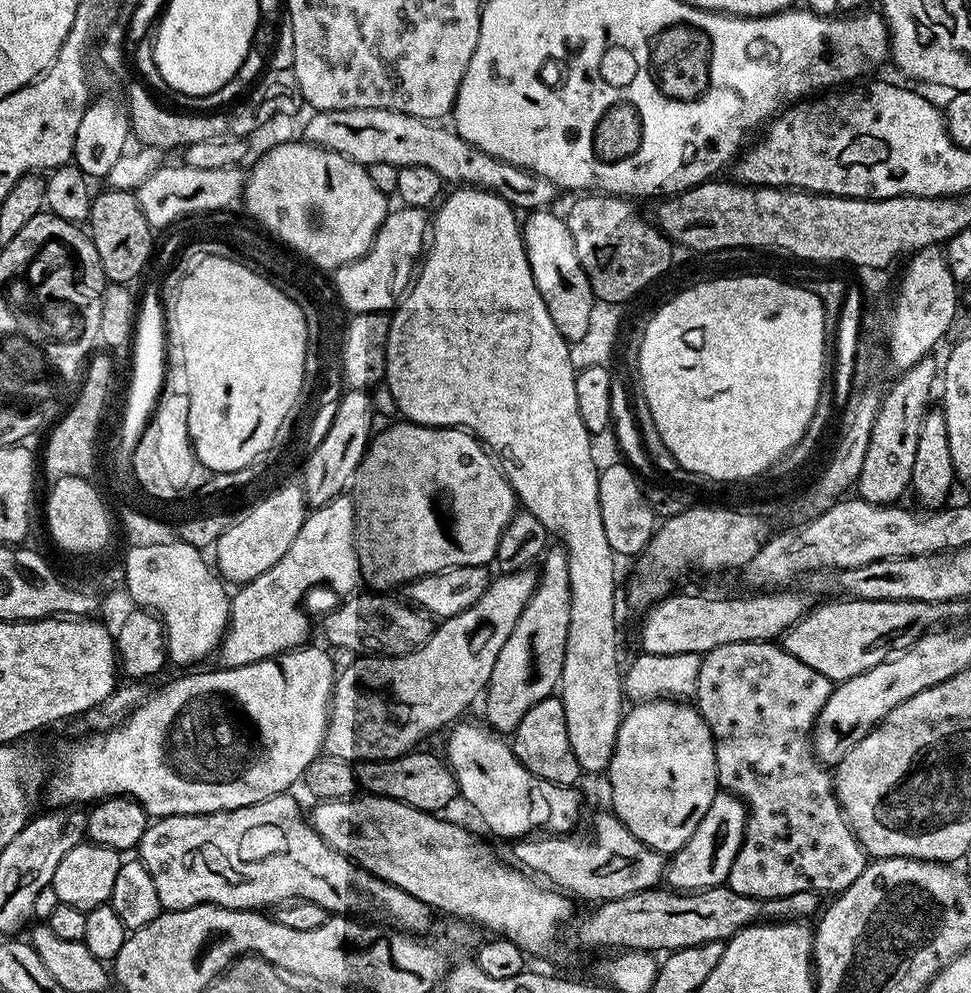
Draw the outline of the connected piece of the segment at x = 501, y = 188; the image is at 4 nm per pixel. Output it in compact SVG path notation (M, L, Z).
M381 108L313 111L311 115L304 128L303 139L307 143L342 154L356 164L367 166L374 162L390 162L390 166L395 168L430 166L430 170L435 170L438 178L449 185L485 188L488 192L498 194L498 198L517 210L547 209L551 205L548 203L558 195L557 186L550 182L550 178L542 178L542 174L528 172L525 168L502 162L502 158L494 158L478 150L451 127L443 128L445 125L440 122Z

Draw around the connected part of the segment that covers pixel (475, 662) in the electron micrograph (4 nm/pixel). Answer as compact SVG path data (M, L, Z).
M535 567L523 568L517 572L506 572L489 583L484 596L474 606L441 619L433 627L432 636L418 650L401 656L369 656L356 658L353 664L339 669L336 684L332 687L332 702L328 718L328 729L324 735L323 751L334 758L349 762L361 760L389 760L405 756L435 732L443 733L449 726L455 725L460 716L472 703L485 695L490 674L494 674L494 662L498 662L498 653L506 646L510 630L536 589L538 572Z

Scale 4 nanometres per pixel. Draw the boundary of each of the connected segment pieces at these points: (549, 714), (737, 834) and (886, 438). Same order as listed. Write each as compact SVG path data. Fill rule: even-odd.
M559 695L547 696L542 702L530 706L516 731L511 733L510 743L518 762L526 764L535 776L546 782L572 786L577 783L575 780L582 776L578 758L574 758L574 746L570 746L570 734L566 728L566 710Z
M717 791L710 802L710 810L698 822L698 830L679 850L671 853L666 864L666 884L677 892L701 892L707 888L727 885L730 866L744 841L744 827L748 821L748 809L743 800L731 792Z
M935 355L923 356L918 363L903 369L900 376L892 384L892 389L883 393L880 409L874 418L874 430L870 432L870 450L866 450L866 458L862 461L862 474L858 474L855 491L859 499L877 506L892 506L903 492L909 491L914 474L914 454L918 451L918 430L922 430L924 415L928 413L932 396L932 387L938 384L938 360Z

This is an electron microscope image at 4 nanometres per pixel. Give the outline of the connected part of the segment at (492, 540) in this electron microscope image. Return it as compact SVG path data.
M399 422L400 424L392 424L389 428L384 428L373 435L368 448L364 451L364 457L360 463L360 471L356 473L354 477L354 503L356 505L356 557L360 559L360 574L365 584L369 589L372 590L396 590L396 588L401 584L401 586L407 586L412 583L413 580L419 578L419 576L433 576L436 572L441 572L447 568L461 568L462 566L474 566L479 568L481 566L488 566L493 563L496 559L496 551L498 550L498 538L502 538L502 530L506 530L506 526L510 522L510 518L516 511L518 511L518 501L516 498L516 491L510 486L507 476L504 475L501 465L497 463L491 452L472 435L471 432L464 431L463 428L428 428L425 424L414 424L411 422Z

